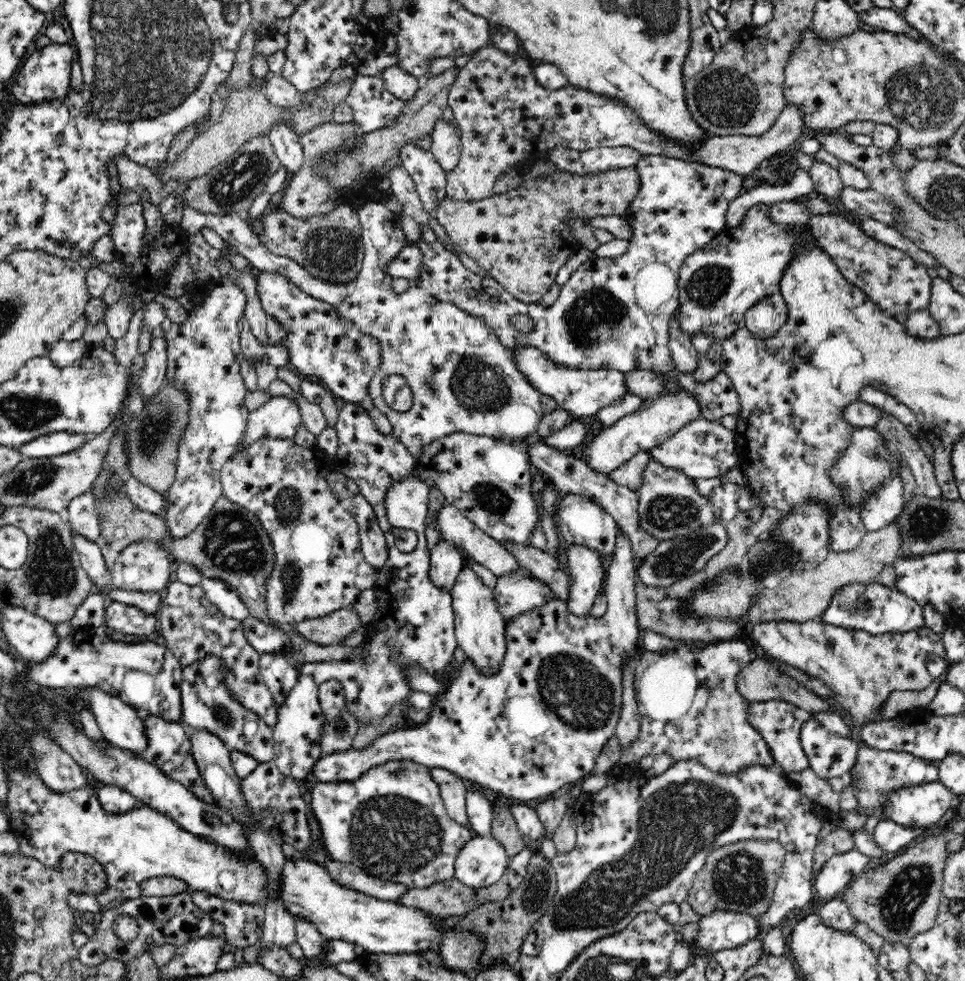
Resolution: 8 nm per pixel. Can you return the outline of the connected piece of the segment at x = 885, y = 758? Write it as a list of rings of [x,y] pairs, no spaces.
[[[865,745],[857,749],[857,758],[846,779],[854,781],[858,789],[858,804],[862,808],[877,808],[885,804],[887,792],[892,789],[938,781],[938,767],[935,762],[921,759],[910,753],[884,751]]]

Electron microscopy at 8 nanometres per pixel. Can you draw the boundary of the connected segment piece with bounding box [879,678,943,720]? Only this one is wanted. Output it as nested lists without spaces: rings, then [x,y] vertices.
[[[933,679],[932,684],[921,691],[894,691],[884,702],[884,707],[879,712],[879,720],[892,719],[899,715],[907,715],[915,708],[926,708],[933,702],[938,688],[943,682],[940,679]]]

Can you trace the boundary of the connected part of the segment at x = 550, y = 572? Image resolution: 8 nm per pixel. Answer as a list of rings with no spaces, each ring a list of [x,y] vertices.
[[[513,540],[500,543],[517,559],[522,569],[547,584],[556,598],[566,603],[570,596],[570,577],[560,568],[557,559],[532,544],[521,546]]]

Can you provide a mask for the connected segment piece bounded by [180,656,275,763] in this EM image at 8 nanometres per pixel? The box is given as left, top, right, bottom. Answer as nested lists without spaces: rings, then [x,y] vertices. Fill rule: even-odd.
[[[218,656],[202,659],[182,667],[181,722],[194,730],[207,730],[224,742],[230,751],[236,750],[255,758],[259,763],[273,760],[275,754],[272,727],[264,719],[243,708],[243,704],[224,685],[224,663]]]

